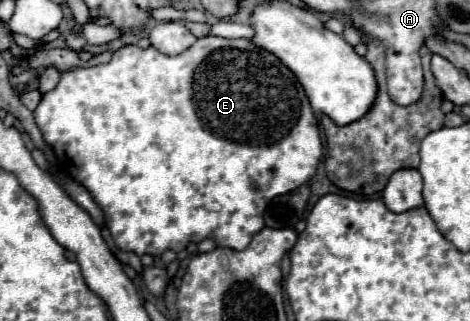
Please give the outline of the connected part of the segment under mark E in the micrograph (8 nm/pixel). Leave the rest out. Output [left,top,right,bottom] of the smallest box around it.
[33,36,323,256]

